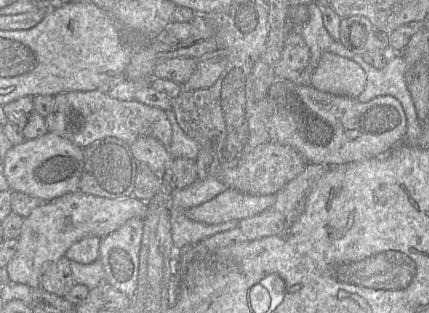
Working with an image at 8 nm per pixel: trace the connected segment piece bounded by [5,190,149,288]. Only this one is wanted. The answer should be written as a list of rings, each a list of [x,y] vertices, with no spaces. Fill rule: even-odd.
[[[80,190],[42,202],[24,218],[17,237],[16,251],[5,267],[6,280],[37,288],[45,270],[63,257],[73,243],[89,236],[103,238],[133,217],[144,219],[148,210],[149,202],[132,195],[126,198],[107,198],[85,194]]]

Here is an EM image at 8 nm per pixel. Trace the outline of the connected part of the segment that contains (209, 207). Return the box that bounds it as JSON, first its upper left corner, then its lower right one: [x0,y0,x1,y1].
[185,188,275,224]

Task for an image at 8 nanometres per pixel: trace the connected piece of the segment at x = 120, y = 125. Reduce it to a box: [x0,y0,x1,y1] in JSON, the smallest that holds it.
[45,90,172,148]

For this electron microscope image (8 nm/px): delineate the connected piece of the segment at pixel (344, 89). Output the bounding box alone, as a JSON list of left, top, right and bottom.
[310,52,366,98]

